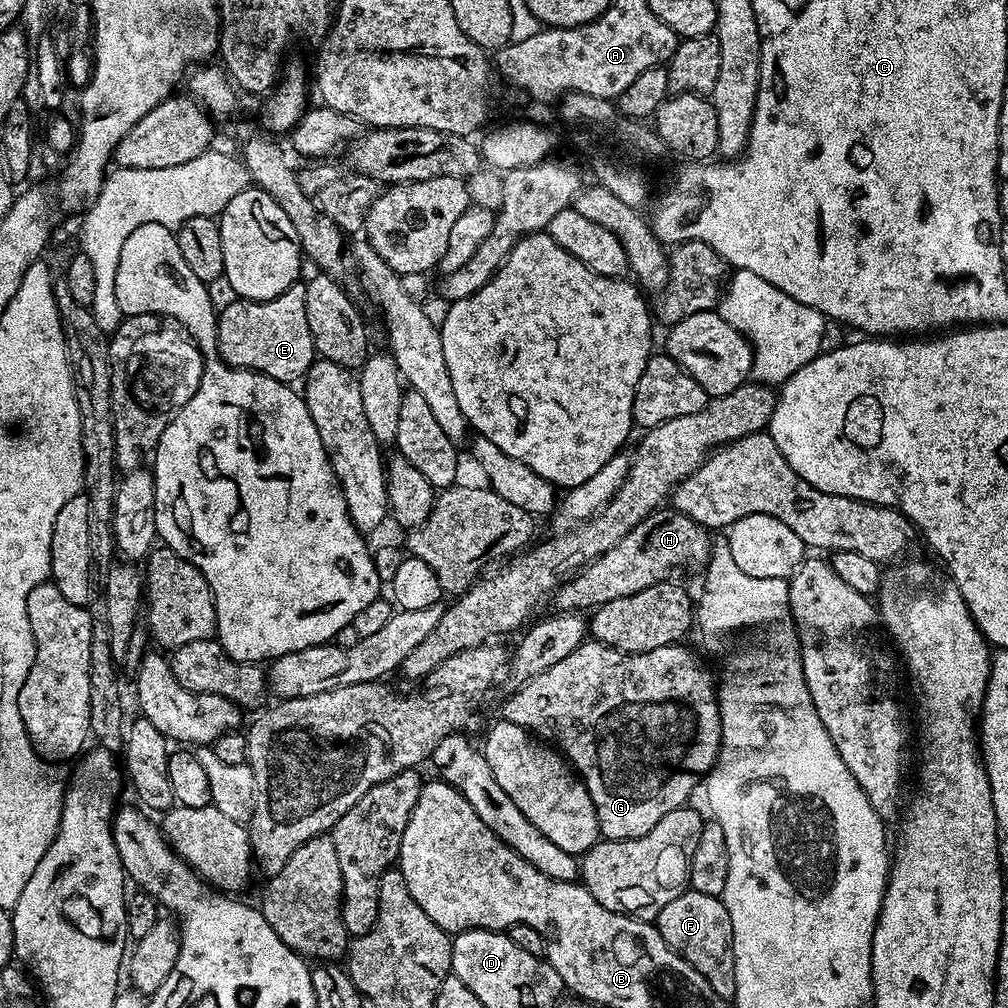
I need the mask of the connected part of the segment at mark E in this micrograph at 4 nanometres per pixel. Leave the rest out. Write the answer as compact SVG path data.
M306 283L291 284L275 300L232 298L218 312L216 351L232 368L260 372L289 386L303 381L312 361L317 359L310 326L306 326Z

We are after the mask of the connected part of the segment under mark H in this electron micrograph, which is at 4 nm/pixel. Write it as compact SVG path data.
M671 506L657 508L622 542L618 542L606 554L594 558L586 567L581 568L579 572L568 577L554 593L556 608L561 612L582 612L587 613L589 610L601 608L606 602L614 602L614 598L626 598L630 594L638 594L638 590L646 590L646 586L660 584L664 580L672 580L675 577L676 568L700 568L707 569L708 560L712 557L713 537L710 538L709 529L703 528L698 522L686 518L686 514L677 512Z

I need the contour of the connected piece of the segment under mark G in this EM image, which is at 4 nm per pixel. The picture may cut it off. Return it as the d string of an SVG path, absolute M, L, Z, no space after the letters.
M585 642L574 650L574 654L566 654L562 662L550 666L550 670L542 670L542 674L535 676L515 689L516 693L505 702L505 713L514 714L515 719L523 724L529 732L535 734L541 741L551 742L575 769L585 786L588 787L590 798L594 802L594 810L598 814L599 835L605 840L629 840L642 838L642 834L650 834L670 810L678 810L689 803L696 783L703 781L716 765L716 757L720 754L720 739L722 726L720 725L720 701L718 699L718 680L712 677L712 672L691 652L684 648L683 643L662 646L658 650L649 652L619 652L617 648L607 648L599 642Z

